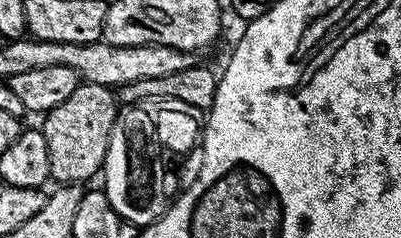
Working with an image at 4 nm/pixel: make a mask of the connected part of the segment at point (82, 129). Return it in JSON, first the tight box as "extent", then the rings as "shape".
{"extent":[41,83,120,185],"shape":[[[80,83],[60,107],[51,109],[41,118],[44,143],[48,143],[50,181],[58,185],[86,183],[89,177],[103,172],[112,127],[118,118],[120,102],[115,90],[103,85]]]}

